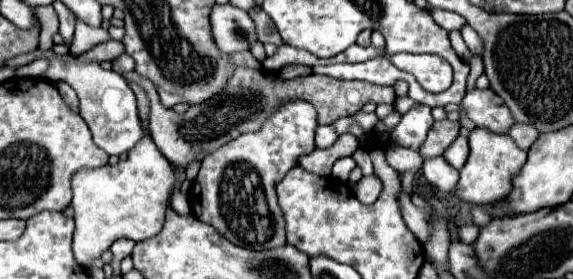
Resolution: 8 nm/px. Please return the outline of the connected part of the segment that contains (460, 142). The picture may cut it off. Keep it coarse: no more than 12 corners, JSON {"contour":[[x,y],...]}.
{"contour":[[486,128],[444,152],[456,194],[490,204],[510,192],[526,152]]}

